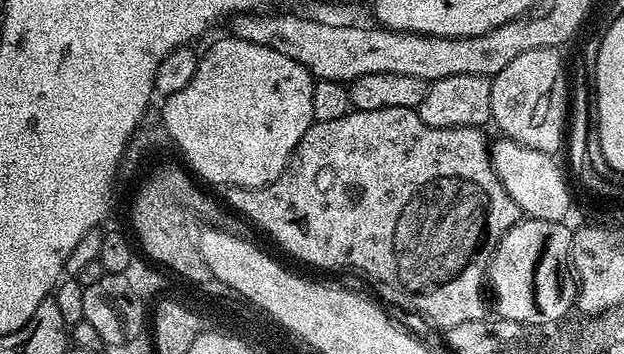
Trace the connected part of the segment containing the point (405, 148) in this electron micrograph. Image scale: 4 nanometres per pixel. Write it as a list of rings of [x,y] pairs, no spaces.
[[[383,107],[379,111],[363,111],[362,109],[353,109],[347,115],[343,115],[343,119],[334,119],[332,123],[323,123],[322,121],[314,121],[310,125],[309,130],[303,135],[303,139],[299,139],[299,143],[295,147],[292,157],[289,158],[288,165],[279,175],[279,179],[275,179],[269,185],[264,185],[261,189],[248,189],[247,187],[229,187],[224,190],[225,197],[230,206],[246,222],[252,223],[256,228],[261,228],[263,232],[270,233],[291,256],[297,261],[302,261],[305,265],[314,265],[317,269],[333,269],[338,265],[341,269],[358,269],[361,273],[366,273],[371,280],[377,285],[385,288],[385,297],[393,305],[398,305],[401,309],[406,309],[409,313],[418,313],[421,317],[426,317],[433,325],[438,325],[441,331],[458,326],[459,323],[467,323],[471,319],[486,319],[487,311],[485,311],[485,301],[487,305],[487,297],[481,294],[481,288],[484,290],[487,285],[487,274],[489,272],[489,264],[493,258],[493,253],[497,249],[498,243],[503,239],[503,235],[507,235],[507,231],[511,231],[511,227],[522,220],[523,214],[521,208],[515,203],[515,199],[511,199],[511,195],[507,195],[507,191],[503,187],[503,183],[497,178],[497,172],[493,166],[493,155],[491,152],[490,138],[485,138],[480,128],[472,129],[471,127],[459,127],[458,129],[440,129],[439,127],[431,127],[425,125],[423,119],[418,115],[417,110],[408,109],[407,107]]]

